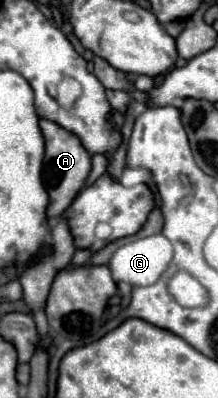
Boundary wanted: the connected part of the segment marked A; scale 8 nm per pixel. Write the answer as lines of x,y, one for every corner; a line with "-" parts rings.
41,119
39,121
43,137
45,137
45,165
43,165
43,183
49,183
49,209
47,215
59,217
69,205
71,201
77,197
77,193
83,189
85,179
91,171
91,153
81,145
81,139
77,139
77,135
73,135
71,131
65,131
61,125
49,121
49,119

